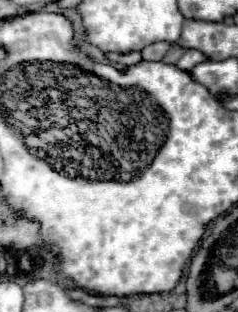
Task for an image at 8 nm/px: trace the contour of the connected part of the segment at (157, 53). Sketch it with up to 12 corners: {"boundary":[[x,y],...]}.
{"boundary":[[151,43],[141,51],[145,61],[165,57],[169,45]]}

